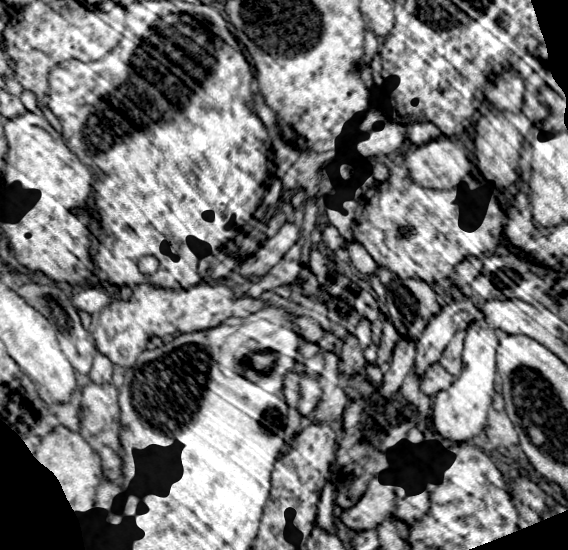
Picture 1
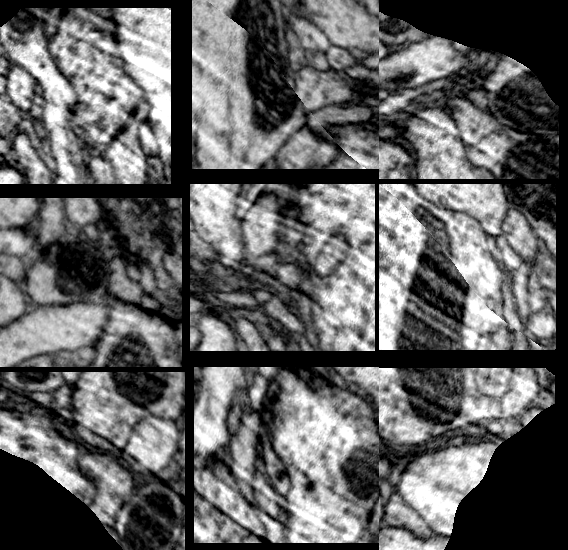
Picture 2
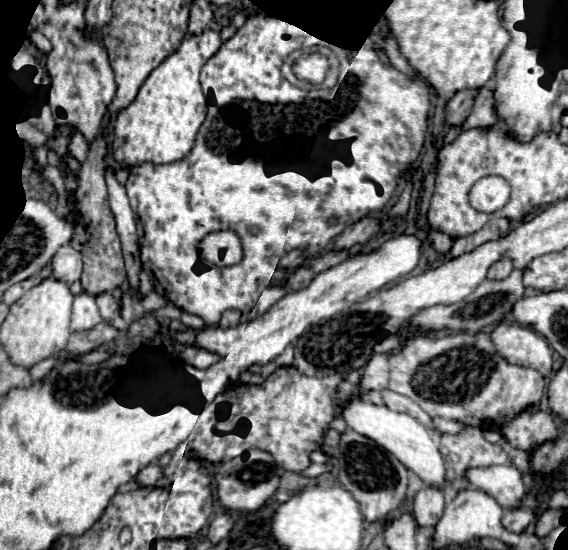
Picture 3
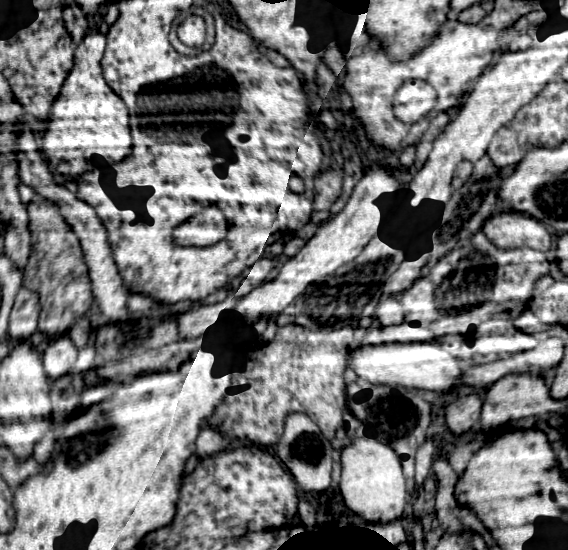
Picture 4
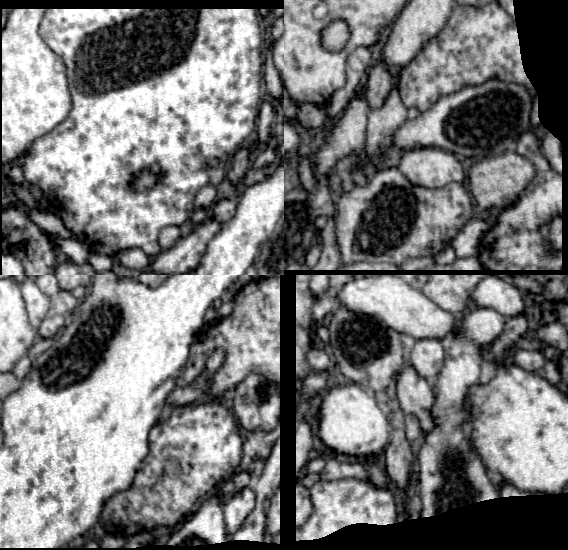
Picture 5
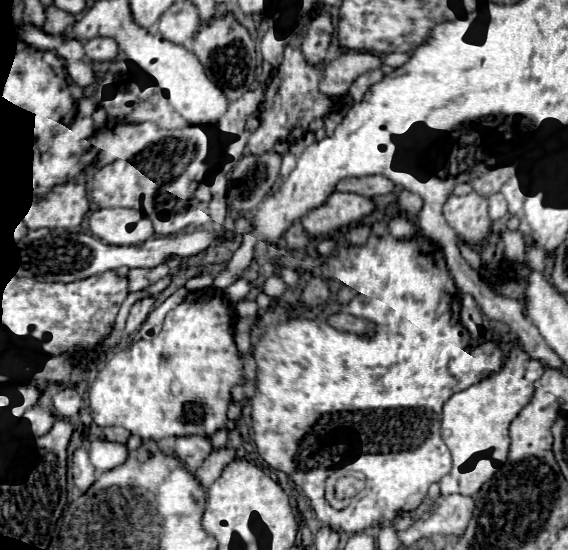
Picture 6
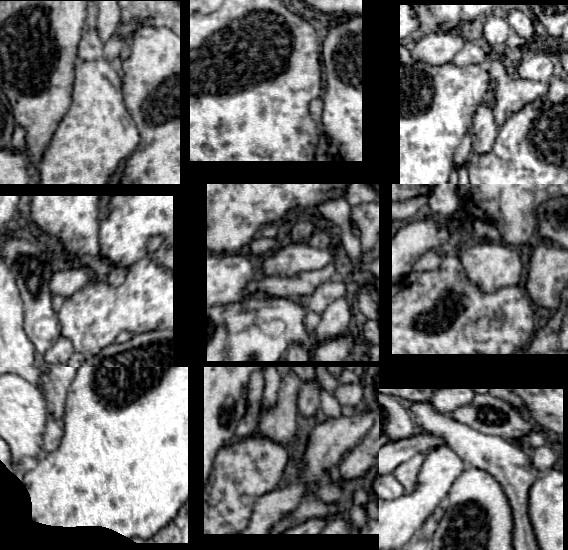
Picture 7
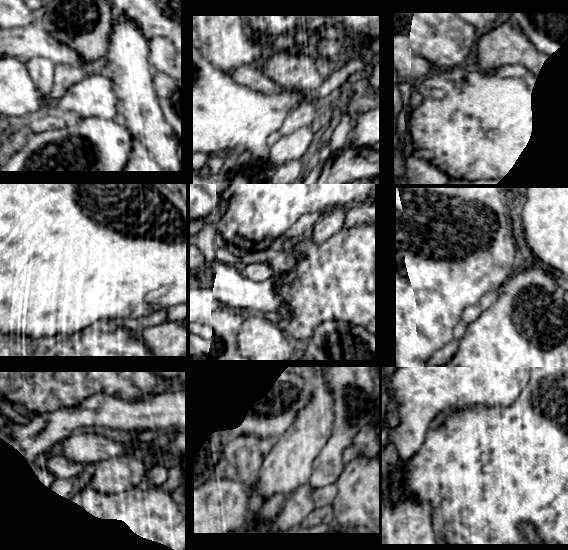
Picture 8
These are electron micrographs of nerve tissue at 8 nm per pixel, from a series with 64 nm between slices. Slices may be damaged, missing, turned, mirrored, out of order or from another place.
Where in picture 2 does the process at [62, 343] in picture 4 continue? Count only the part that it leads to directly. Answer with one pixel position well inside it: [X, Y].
[308, 35]

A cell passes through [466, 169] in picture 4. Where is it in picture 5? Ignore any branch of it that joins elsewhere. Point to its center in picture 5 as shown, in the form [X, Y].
[378, 88]

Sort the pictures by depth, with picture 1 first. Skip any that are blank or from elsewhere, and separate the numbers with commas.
1, 7, 8, 2, 6, 5, 3, 4

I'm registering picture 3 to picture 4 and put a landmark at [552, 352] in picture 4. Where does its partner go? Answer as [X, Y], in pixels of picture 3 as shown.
[515, 477]

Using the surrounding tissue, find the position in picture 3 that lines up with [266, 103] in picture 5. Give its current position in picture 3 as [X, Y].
[405, 200]

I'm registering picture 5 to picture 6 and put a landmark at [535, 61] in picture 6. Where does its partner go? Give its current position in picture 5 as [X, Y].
[69, 448]

